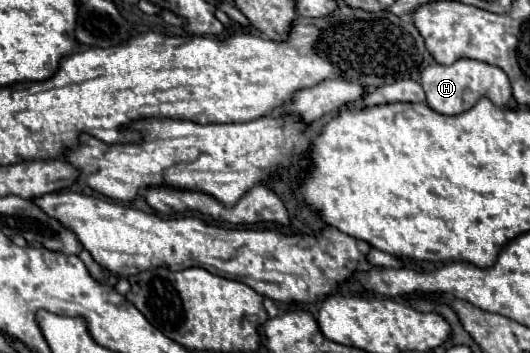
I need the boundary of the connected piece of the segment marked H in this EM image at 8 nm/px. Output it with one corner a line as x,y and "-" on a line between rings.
460,58
450,66
432,64
422,70
422,88
426,90
426,104
438,114
462,114
462,110
470,110
478,102
478,98
490,98
496,106
506,106
512,98
512,88
508,76
498,66
490,66
486,62

